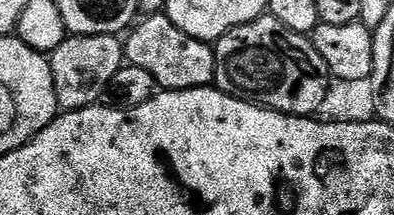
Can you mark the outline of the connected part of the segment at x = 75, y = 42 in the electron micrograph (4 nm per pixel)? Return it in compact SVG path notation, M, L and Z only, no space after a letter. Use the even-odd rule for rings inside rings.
M110 33L89 35L88 37L71 35L61 43L61 47L57 47L54 53L50 54L49 60L60 110L85 109L89 105L96 104L102 98L99 97L102 93L104 96L108 92L113 75L117 75L119 68L125 64L125 45L118 36Z

